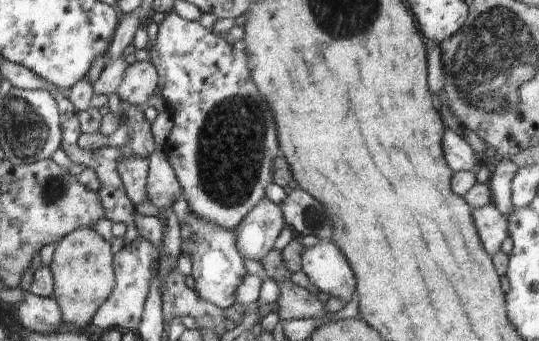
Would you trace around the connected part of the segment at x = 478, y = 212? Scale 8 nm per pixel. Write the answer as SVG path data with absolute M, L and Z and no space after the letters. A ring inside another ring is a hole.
M492 203L473 208L472 215L476 223L480 223L480 237L484 237L484 245L488 245L488 253L496 253L502 241L508 236L508 221Z

